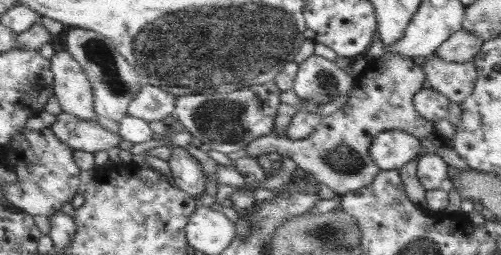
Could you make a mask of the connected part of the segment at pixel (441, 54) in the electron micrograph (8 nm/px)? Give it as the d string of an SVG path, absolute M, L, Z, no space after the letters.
M460 29L436 48L434 56L446 61L470 62L476 52L481 50L482 43L478 37L472 37L468 31Z

